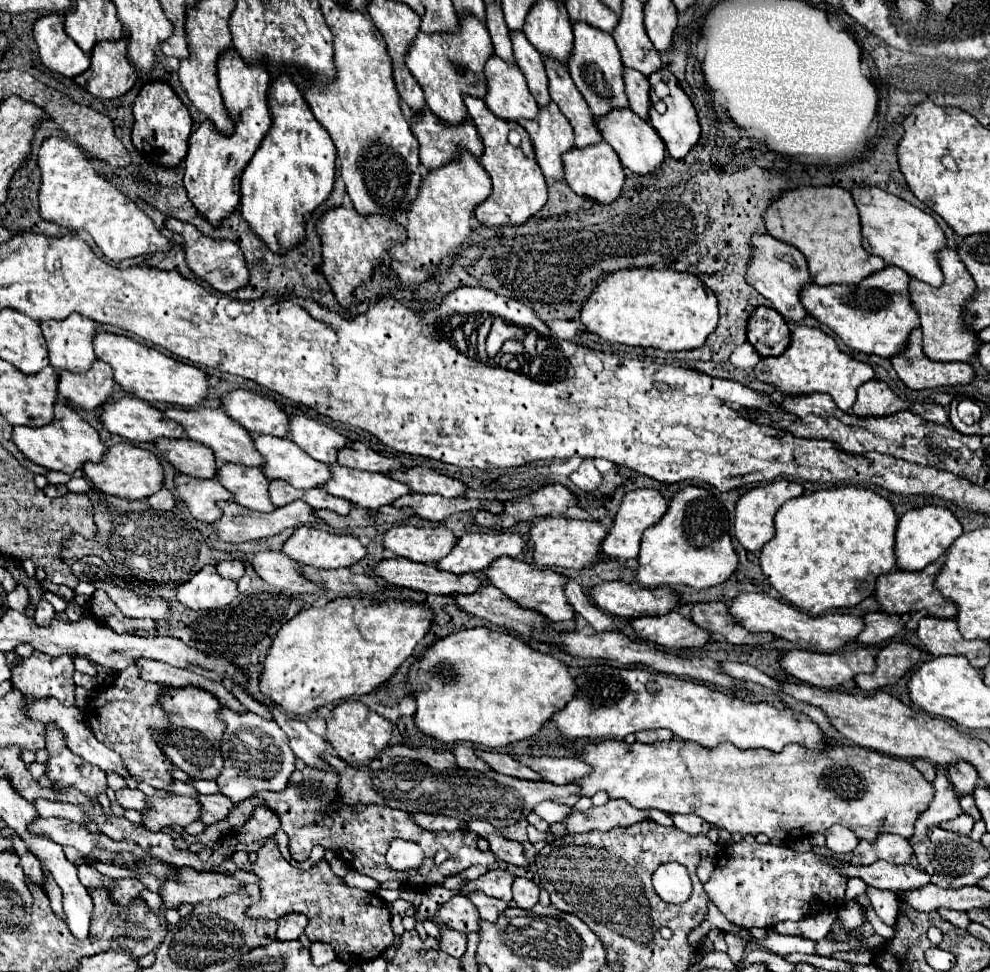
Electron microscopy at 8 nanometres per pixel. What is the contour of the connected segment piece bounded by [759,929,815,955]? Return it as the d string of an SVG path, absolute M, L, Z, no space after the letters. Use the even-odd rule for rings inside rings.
M769 929L767 939L759 941L759 945L767 947L769 951L779 953L779 955L789 955L789 953L795 953L795 951L815 953L815 941L809 941L805 937L785 937L785 935L775 933L773 929Z

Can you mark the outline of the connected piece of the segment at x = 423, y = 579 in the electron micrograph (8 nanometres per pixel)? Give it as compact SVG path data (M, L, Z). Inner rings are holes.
M393 557L377 563L375 573L391 585L433 595L467 595L479 591L483 585L489 583L483 571L455 575L433 565L413 563L403 557Z

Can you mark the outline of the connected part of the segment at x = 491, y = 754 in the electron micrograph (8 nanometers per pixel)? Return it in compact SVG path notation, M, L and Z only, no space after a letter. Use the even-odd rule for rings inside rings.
M475 747L473 749L477 753L477 757L481 757L493 771L497 773L503 773L503 775L511 775L511 777L517 777L517 779L541 779L537 777L537 773L533 773L527 765L521 765L517 761L513 761L509 755L505 753L497 753L497 751L487 751L487 749L479 749Z

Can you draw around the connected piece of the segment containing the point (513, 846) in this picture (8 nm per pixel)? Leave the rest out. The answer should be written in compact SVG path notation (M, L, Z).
M497 833L491 835L483 835L483 839L489 841L491 851L495 853L497 859L507 861L511 865L521 865L521 867L529 867L529 863L525 861L525 853L521 849L521 845L517 845L517 841L509 841Z

